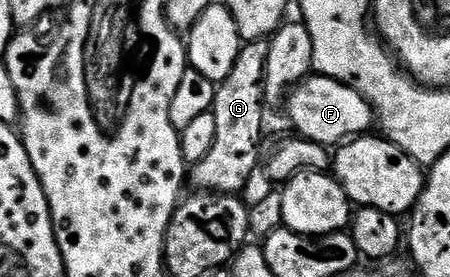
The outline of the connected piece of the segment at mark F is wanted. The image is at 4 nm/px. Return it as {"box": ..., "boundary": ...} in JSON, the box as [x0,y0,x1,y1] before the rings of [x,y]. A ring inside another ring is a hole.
{"box":[287,76,374,148],"boundary":[[[310,76],[297,83],[287,95],[289,118],[300,137],[318,142],[326,148],[336,147],[346,140],[359,138],[374,129],[373,109],[363,95],[355,88],[347,88],[347,84],[339,84],[339,80],[331,80],[320,76]]]}

